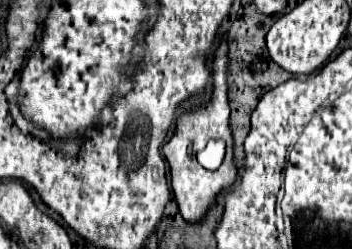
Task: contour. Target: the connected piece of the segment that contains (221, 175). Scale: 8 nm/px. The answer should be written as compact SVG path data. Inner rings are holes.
M223 41L215 53L213 81L215 81L215 89L213 89L211 101L193 113L183 113L179 117L175 135L163 147L163 153L171 167L173 195L179 205L179 213L187 223L203 221L211 203L215 201L215 197L223 189L229 189L237 179L237 165L233 161L233 137L231 137L231 129L229 129L229 105L227 105L227 41ZM209 139L223 139L225 147L227 147L225 159L221 163L221 167L215 171L207 171L205 167L201 167L197 163L197 153L205 147L205 143Z

